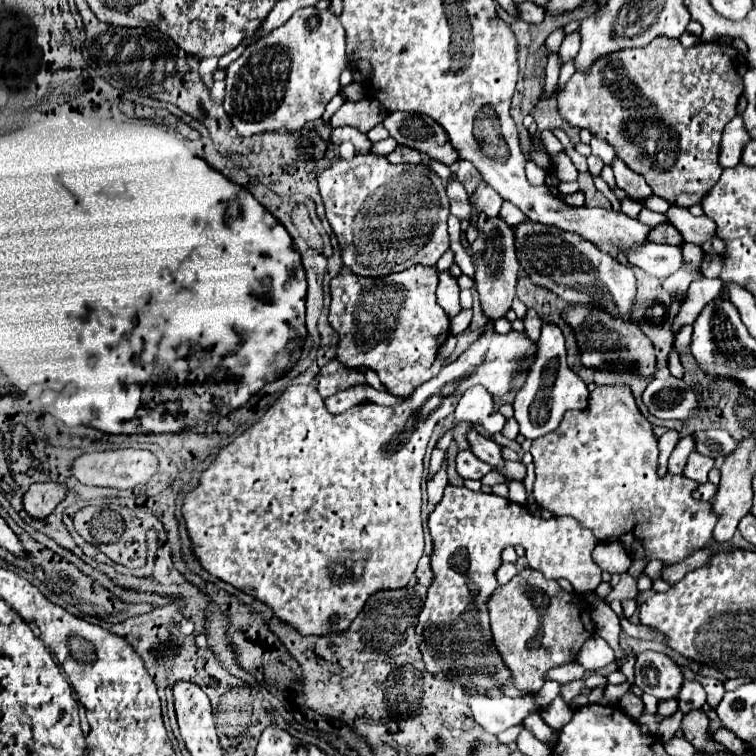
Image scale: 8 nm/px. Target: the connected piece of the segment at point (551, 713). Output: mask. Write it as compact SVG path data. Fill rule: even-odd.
M561 697L553 699L541 713L541 719L553 729L553 731L561 731L563 725L567 725L573 717L573 709L569 705L565 705L561 701Z

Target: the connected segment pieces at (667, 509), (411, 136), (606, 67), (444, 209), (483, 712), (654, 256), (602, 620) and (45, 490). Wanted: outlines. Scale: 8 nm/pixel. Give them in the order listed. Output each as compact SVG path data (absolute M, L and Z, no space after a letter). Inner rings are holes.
M595 387L589 393L585 409L567 411L561 425L535 439L529 451L535 465L533 493L537 503L553 515L575 517L583 527L591 529L599 541L619 541L633 559L637 559L637 555L651 555L667 565L679 563L711 541L711 533L719 517L711 511L711 503L691 497L691 491L697 489L699 483L671 473L657 477L657 437L627 387Z
M393 111L385 117L383 127L389 131L389 135L399 145L417 149L419 153L425 153L435 161L453 165L459 159L457 151L451 147L451 143L447 139L447 133L443 131L443 127L439 127L433 119L429 119L425 115Z
M659 37L659 39L653 39L647 47L643 49L623 49L623 51L617 51L617 53L611 53L607 57L601 57L597 63L593 63L591 67L591 73L585 75L585 73L575 73L567 87L559 93L559 113L563 119L567 119L567 123L571 123L573 127L579 127L579 129L589 129L593 135L609 141L613 147L615 147L615 153L627 163L627 167L631 167L635 173L643 175L643 179L647 181L647 185L653 189L653 193L661 199L665 199L667 203L671 205L679 205L679 207L691 207L691 205L697 205L701 203L701 199L707 195L707 191L719 181L719 175L721 175L721 165L719 165L719 143L721 143L721 133L723 133L723 127L737 115L737 99L739 95L743 93L743 83L741 83L741 75L747 71L747 63L745 63L745 57L733 49L731 45L721 45L721 43L697 43L689 49L685 49L679 39L665 39L665 37Z
M367 153L355 155L349 161L335 161L319 175L317 183L323 197L327 221L341 247L343 267L347 267L351 273L363 277L385 277L405 271L411 265L433 267L439 257L449 249L449 201L445 195L445 183L427 165L391 165L385 157L375 157Z
M505 695L469 697L469 707L473 711L475 721L479 721L479 725L493 735L499 735L513 725L521 725L527 715L537 711L531 695L517 699Z
M647 241L643 247L635 245L631 247L631 251L621 251L621 253L627 257L631 265L657 277L659 281L663 281L665 277L669 277L671 273L675 273L685 265L681 247L666 244Z
M591 595L591 609L593 609L591 619L595 621L597 635L609 643L609 647L615 651L615 663L617 663L617 667L621 667L625 661L625 653L619 645L619 633L621 633L619 617L611 611L611 607L607 603L595 599L593 595Z
M35 483L23 495L23 507L33 519L45 519L65 497L65 489L57 483Z

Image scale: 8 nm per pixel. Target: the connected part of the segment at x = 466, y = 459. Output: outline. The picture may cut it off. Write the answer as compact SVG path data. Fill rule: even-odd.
M459 451L455 457L455 467L463 479L481 479L493 470L491 465L475 457L471 451Z

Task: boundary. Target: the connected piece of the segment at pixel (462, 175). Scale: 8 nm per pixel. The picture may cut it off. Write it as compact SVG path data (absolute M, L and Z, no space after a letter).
M459 161L455 165L455 175L461 183L465 183L465 189L469 193L473 193L473 189L477 189L477 185L481 183L481 175L479 171L469 163L469 161Z

